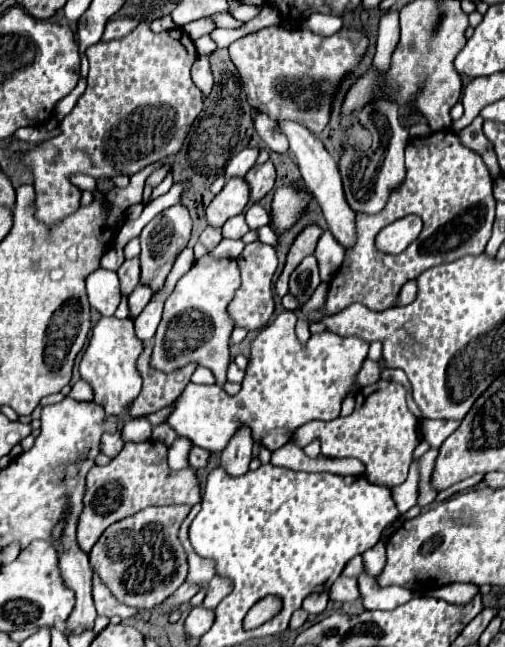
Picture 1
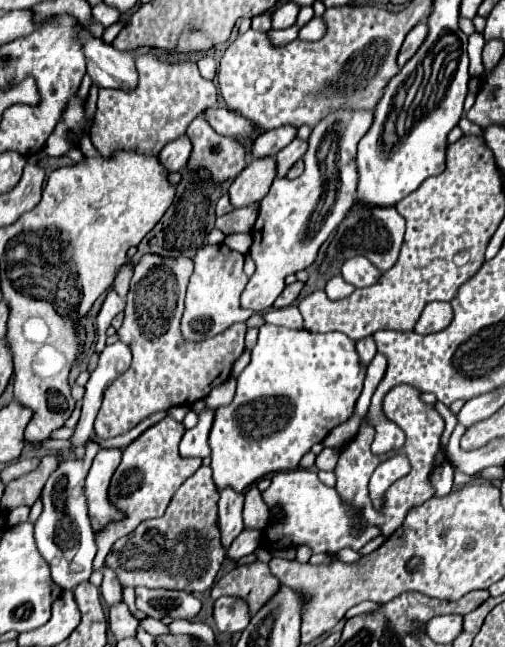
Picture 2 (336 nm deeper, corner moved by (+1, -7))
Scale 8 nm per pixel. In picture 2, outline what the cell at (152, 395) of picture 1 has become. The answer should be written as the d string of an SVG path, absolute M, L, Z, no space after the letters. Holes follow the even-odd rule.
M145 255L135 267L131 289L127 293L125 319L117 331L119 339L129 345L133 363L105 391L101 411L95 419L97 437L111 439L127 433L155 411L171 409L177 405L193 405L195 401L205 399L215 385L229 379L233 363L245 349L247 327L245 323L235 323L211 339L199 343L185 341L179 323L191 273L193 261L187 257L165 259L157 255Z

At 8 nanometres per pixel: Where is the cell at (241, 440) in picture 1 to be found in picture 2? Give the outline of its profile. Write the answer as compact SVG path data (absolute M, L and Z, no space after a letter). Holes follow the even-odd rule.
M231 487L221 491L219 499L219 529L221 529L221 543L229 547L229 543L243 531L243 495L235 493Z

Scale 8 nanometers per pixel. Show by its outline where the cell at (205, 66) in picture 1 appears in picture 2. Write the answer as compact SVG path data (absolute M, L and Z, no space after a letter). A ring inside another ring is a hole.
M203 117L193 119L187 127L187 137L193 143L193 151L187 161L189 173L199 173L203 169L209 173L209 181L213 185L221 185L235 179L247 167L245 147L233 137L217 135Z

